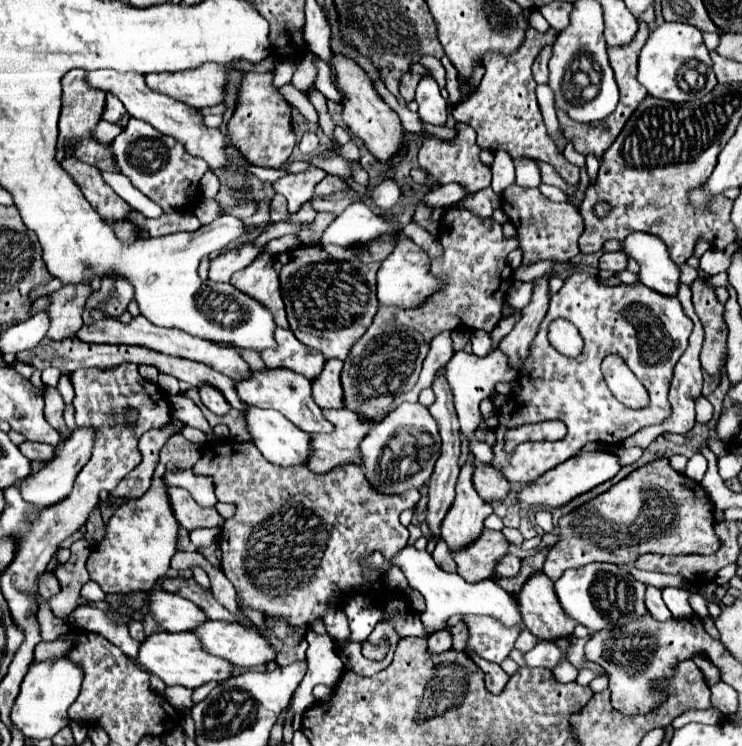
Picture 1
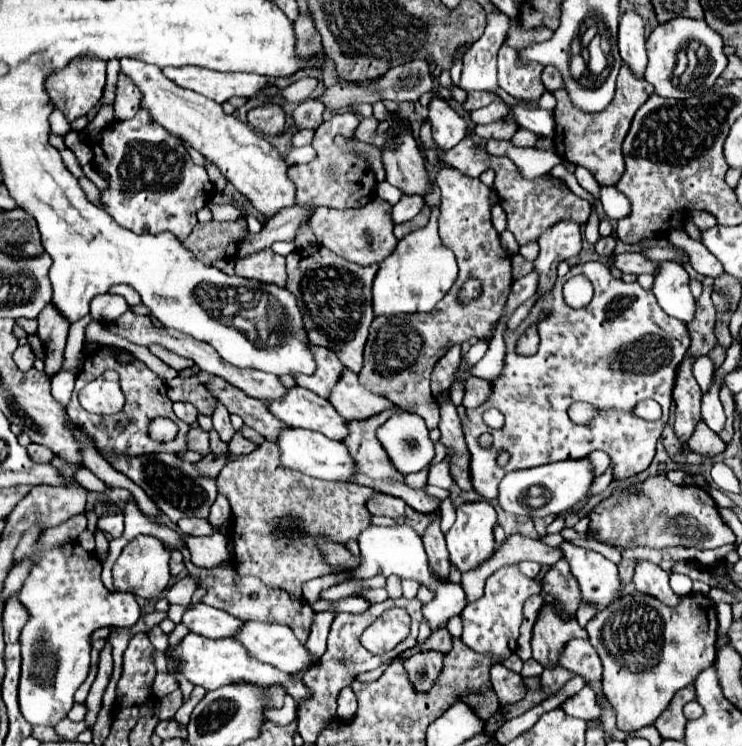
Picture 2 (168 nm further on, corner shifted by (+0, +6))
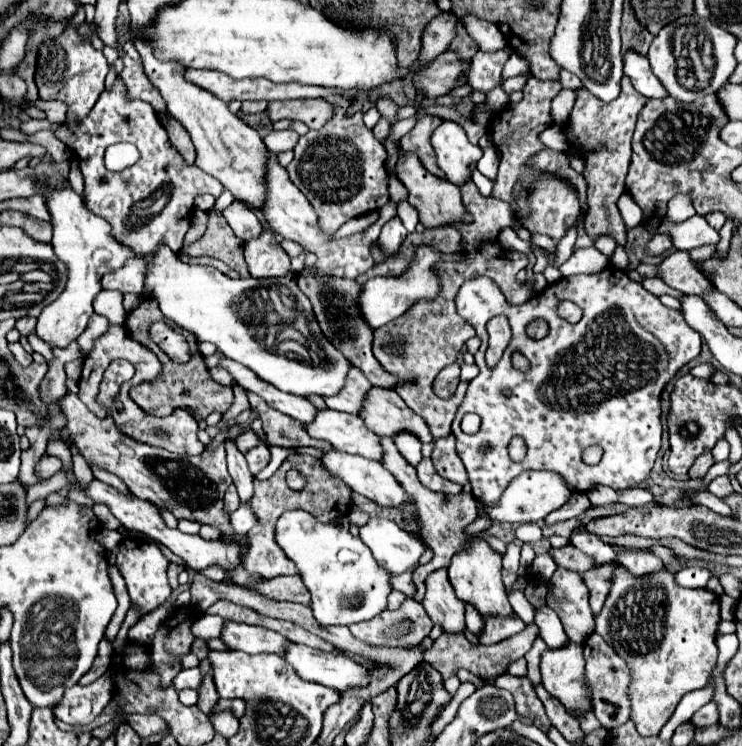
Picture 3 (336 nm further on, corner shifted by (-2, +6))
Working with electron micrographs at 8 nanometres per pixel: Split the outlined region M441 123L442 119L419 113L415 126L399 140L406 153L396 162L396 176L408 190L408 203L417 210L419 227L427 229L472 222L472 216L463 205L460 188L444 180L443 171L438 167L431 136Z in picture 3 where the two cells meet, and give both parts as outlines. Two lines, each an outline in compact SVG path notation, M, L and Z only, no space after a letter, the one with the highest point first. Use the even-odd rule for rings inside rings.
M421 112L415 126L399 142L406 153L414 154L419 158L427 172L435 177L444 178L443 171L438 167L431 141L435 128L439 127L441 123L442 119Z
M405 153L398 158L396 176L408 190L408 203L417 210L419 227L427 229L449 228L460 224L460 222L464 224L472 222L472 216L468 214L465 205L463 205L460 188L450 184L444 178L431 175L414 154Z

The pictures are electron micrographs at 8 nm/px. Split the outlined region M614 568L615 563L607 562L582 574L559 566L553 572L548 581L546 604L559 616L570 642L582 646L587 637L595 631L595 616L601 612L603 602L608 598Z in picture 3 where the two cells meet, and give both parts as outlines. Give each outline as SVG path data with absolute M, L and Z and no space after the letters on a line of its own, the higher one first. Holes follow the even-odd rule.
M607 562L581 574L583 583L589 593L589 605L594 616L601 612L603 602L608 598L611 585L610 579L614 568L615 563Z
M557 566L548 581L546 604L559 616L570 642L582 646L595 631L595 616L581 574Z

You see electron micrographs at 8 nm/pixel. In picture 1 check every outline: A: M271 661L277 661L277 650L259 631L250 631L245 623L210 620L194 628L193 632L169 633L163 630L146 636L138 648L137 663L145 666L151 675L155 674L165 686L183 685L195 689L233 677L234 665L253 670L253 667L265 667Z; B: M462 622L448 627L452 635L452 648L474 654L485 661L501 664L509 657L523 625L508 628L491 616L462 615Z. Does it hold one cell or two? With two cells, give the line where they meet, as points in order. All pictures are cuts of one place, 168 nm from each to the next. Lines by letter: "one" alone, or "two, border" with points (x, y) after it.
A: two, border (191, 633), (195, 635), (206, 650), (221, 656), (233, 665)
B: two, border (461, 622), (467, 628), (465, 651)

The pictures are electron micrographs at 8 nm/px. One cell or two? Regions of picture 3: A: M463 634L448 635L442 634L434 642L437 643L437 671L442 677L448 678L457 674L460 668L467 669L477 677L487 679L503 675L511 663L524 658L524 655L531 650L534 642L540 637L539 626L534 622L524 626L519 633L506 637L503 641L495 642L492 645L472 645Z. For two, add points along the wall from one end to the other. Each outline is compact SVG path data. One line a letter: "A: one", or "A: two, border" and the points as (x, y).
A: one

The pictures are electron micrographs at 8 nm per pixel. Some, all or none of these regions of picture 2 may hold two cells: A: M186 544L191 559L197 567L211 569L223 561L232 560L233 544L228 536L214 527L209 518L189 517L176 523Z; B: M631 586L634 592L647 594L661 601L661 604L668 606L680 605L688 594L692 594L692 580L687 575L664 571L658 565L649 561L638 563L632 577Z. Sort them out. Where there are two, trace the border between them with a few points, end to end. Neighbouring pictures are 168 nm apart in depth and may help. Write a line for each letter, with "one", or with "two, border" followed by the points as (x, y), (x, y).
A: two, border (219, 532), (208, 535), (187, 534), (184, 536)
B: two, border (670, 572), (670, 588), (675, 593), (685, 596)

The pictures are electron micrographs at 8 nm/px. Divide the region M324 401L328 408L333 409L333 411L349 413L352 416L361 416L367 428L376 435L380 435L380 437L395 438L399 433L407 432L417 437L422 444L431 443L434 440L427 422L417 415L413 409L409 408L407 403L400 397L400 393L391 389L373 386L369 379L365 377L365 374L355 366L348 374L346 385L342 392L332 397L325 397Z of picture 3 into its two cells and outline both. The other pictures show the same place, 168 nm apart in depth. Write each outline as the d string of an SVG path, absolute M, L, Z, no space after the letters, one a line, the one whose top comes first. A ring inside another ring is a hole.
M357 367L350 370L346 385L342 392L332 397L325 397L328 408L333 411L349 413L352 416L360 416L363 404L366 404L367 394L373 390L373 384L365 377L365 374Z
M373 386L360 416L367 428L380 437L395 438L399 433L407 432L422 444L434 440L427 422L409 408L400 393L391 389Z

